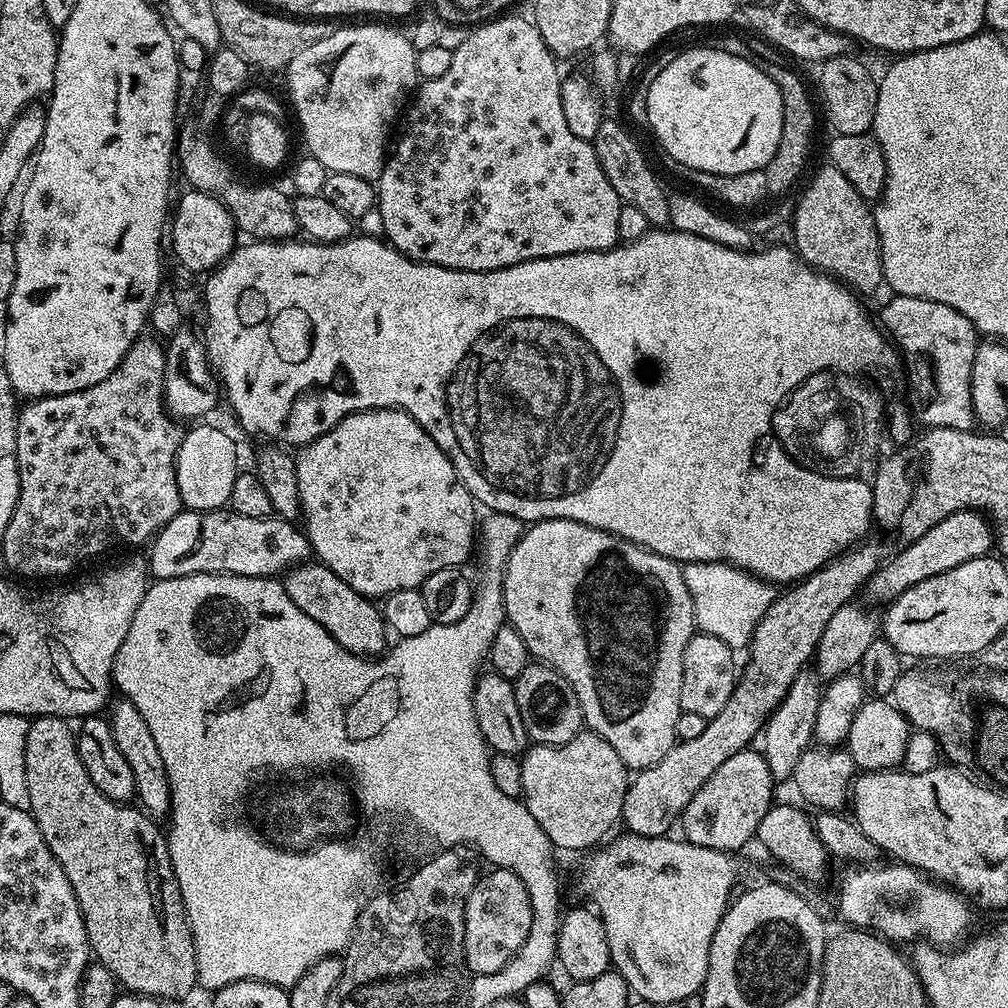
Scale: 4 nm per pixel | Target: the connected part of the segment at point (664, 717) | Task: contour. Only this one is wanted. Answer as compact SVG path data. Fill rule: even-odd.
M537 520L532 528L523 533L516 541L512 552L508 556L508 563L504 565L504 615L510 621L511 627L518 630L518 634L526 642L529 653L537 661L549 664L555 672L560 672L566 682L574 690L584 715L585 725L591 731L599 734L603 740L614 746L618 758L630 770L639 770L654 766L654 762L662 762L672 745L677 743L676 723L682 711L682 693L684 691L684 648L690 637L694 635L694 613L692 611L692 596L684 581L681 565L675 560L660 556L648 548L641 548L638 544L631 544L621 536L614 536L610 532L603 532L573 520Z

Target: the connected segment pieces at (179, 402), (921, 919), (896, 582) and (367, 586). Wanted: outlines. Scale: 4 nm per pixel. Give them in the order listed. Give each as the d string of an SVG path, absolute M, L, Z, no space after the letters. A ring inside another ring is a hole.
M179 330L173 333L173 335L170 337L170 339L167 341L166 344L166 355L164 357L164 407L168 409L169 413L177 421L185 422L184 420L192 420L188 422L196 422L199 421L201 418L207 417L204 416L207 414L207 412L212 412L216 408L216 399L221 399L222 392L221 389L218 387L218 377L212 367L211 364L208 363L208 353L204 351L204 341L201 339L199 335L196 336L192 332L186 332L187 330Z
M884 863L845 867L848 869L841 874L836 888L836 908L845 925L871 930L889 942L912 940L937 946L959 945L969 935L974 908L967 896L908 864Z
M972 510L953 512L946 519L939 520L926 534L922 534L917 540L904 546L904 549L889 564L887 561L868 581L866 592L876 600L891 602L918 582L929 580L939 572L948 572L962 562L985 555L989 551L988 547L991 549L993 544L993 529L983 515Z
M372 408L369 412L353 412L352 415L339 420L331 428L326 437L328 443L328 456L299 456L295 457L296 469L298 470L298 494L300 495L300 516L302 531L312 543L312 550L315 559L326 565L346 586L358 590L358 594L369 598L386 598L391 592L397 592L403 588L419 588L430 574L434 574L443 568L455 568L464 566L468 560L468 555L472 552L472 535L475 537L478 532L478 516L476 520L477 505L474 503L468 487L460 481L460 475L456 473L456 467L452 464L452 459L447 456L441 448L436 445L410 418L410 414L401 412L398 408Z

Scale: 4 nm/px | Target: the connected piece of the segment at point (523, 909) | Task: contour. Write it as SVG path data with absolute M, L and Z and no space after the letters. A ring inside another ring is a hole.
M508 868L488 871L492 872L486 873L485 876L483 873L477 879L464 911L464 957L472 976L489 976L502 970L502 966L511 962L514 954L522 950L522 942L526 942L526 934L530 934L530 922L532 921L530 894L522 878L518 878L518 874L514 874Z

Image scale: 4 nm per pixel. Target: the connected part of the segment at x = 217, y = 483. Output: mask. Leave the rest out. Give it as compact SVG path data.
M200 422L183 433L176 455L176 477L180 502L193 512L214 512L228 504L230 490L234 490L236 468L236 444L220 428Z

